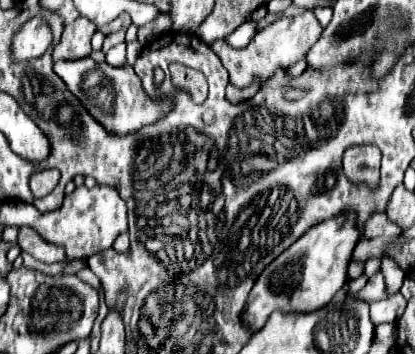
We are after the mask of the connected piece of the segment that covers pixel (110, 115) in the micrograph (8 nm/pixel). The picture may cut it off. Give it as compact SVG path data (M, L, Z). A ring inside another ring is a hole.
M90 56L80 58L80 60L60 60L54 62L54 72L64 80L68 90L92 112L104 128L116 134L136 134L142 126L154 124L158 118L162 118L170 110L170 100L164 102L154 102L150 100L140 84L140 78L136 76L132 66L122 66L114 68L106 62L98 64Z

